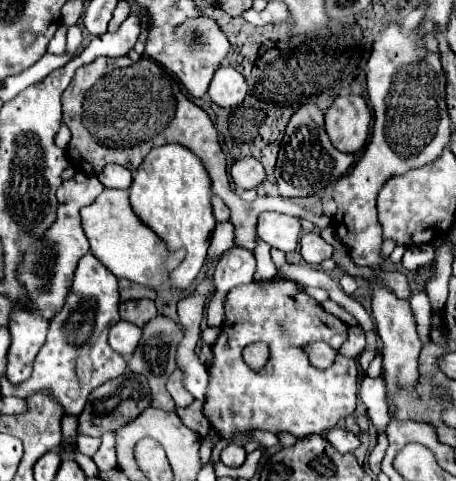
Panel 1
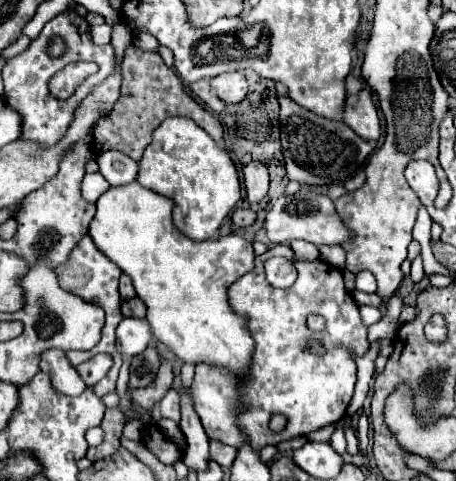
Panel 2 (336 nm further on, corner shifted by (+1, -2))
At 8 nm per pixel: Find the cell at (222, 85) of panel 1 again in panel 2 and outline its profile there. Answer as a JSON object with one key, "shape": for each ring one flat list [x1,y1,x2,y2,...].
{"shape":[[240,71,222,73,214,79,210,79,210,85,224,103,240,103,240,101,244,101,244,97,248,93,246,77]]}

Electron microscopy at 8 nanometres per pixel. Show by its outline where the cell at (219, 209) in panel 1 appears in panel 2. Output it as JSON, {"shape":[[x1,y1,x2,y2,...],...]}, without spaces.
{"shape":[[234,209,232,213,232,223,238,227,248,227,256,219,256,213,252,209]]}

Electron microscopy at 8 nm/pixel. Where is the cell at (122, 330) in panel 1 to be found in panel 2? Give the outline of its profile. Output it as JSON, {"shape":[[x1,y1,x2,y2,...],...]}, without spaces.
{"shape":[[122,319,118,329,116,329,116,339,118,339,118,351,122,355,138,355,142,353,150,339,150,325,146,323,146,319]]}

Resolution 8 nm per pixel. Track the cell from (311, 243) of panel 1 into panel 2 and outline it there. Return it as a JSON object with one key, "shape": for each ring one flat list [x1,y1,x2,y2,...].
{"shape":[[292,241,290,247,296,253,296,259,306,259,306,261,320,259,320,251,318,251,318,247,314,243,308,243,308,241]]}

